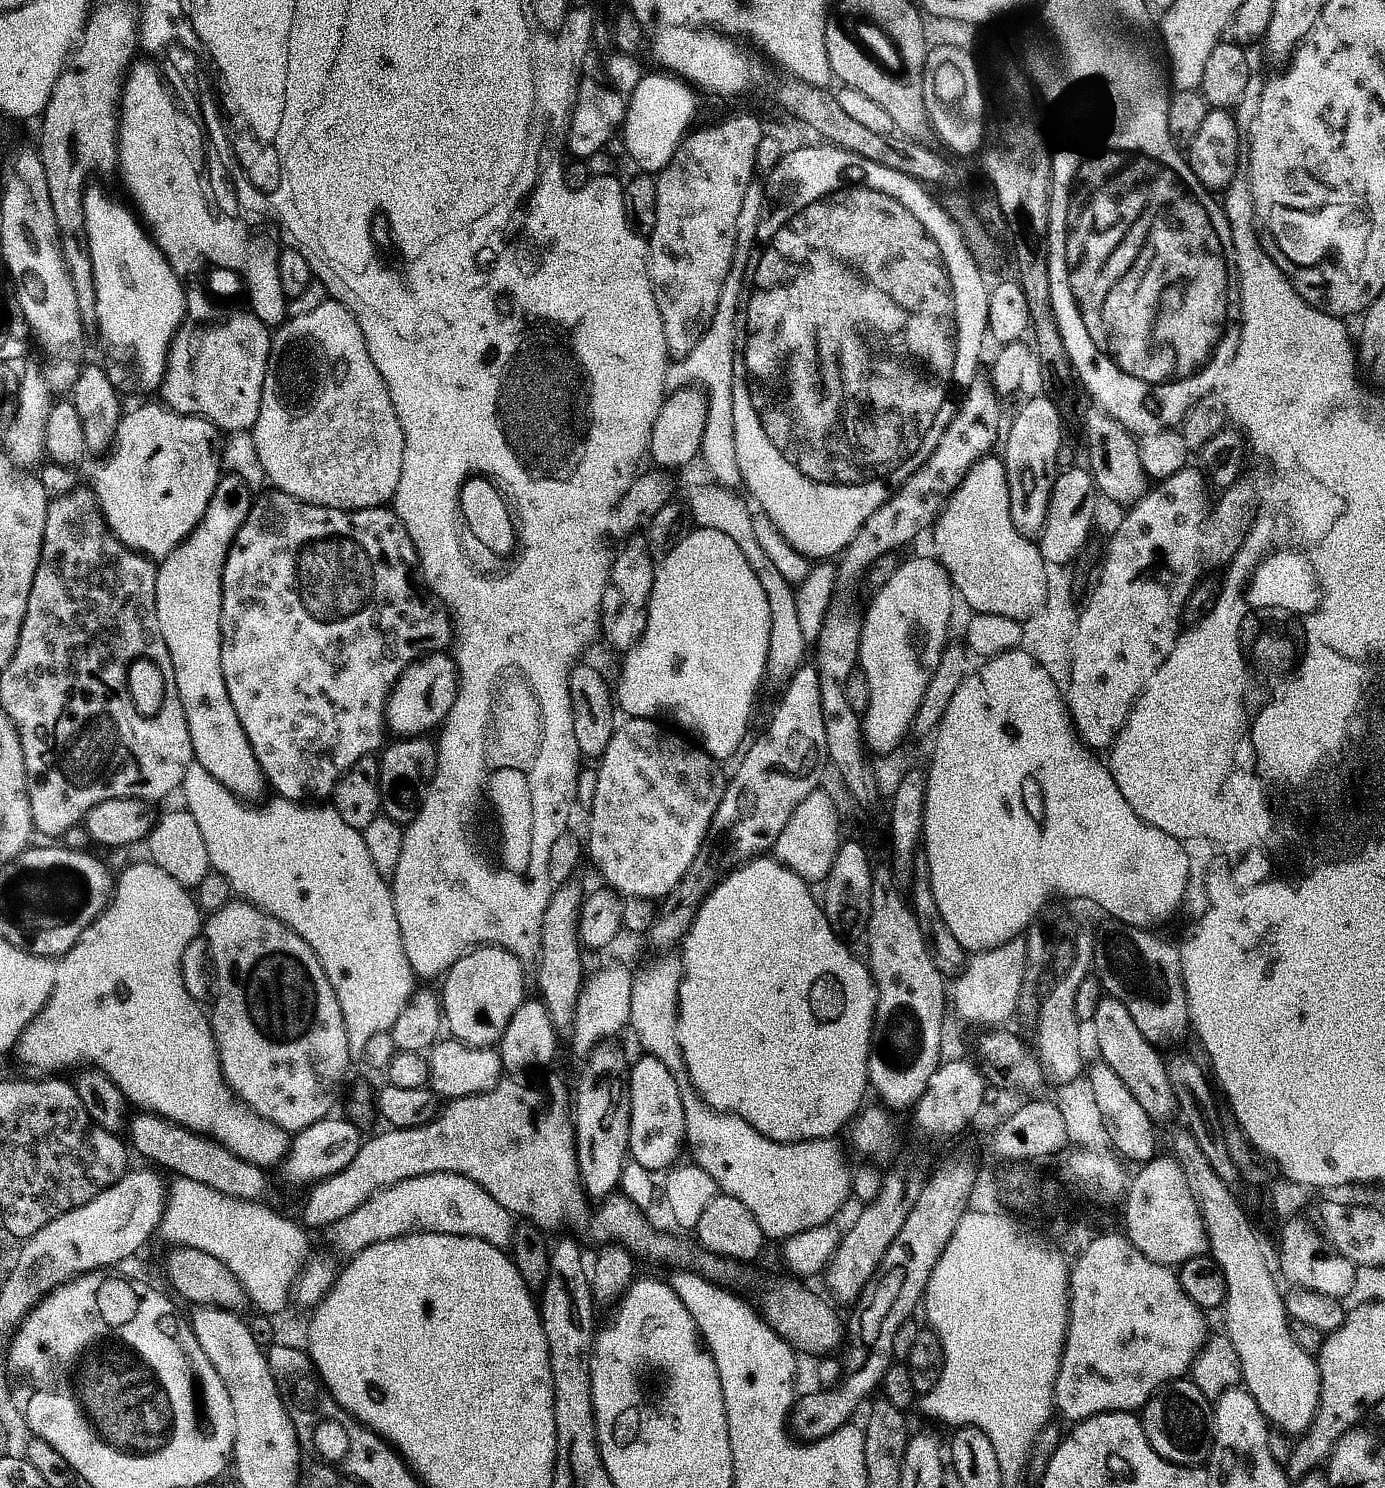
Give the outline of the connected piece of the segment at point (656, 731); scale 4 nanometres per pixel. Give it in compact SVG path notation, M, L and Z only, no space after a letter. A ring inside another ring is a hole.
M628 718L617 727L606 754L599 761L600 773L596 776L596 793L592 796L592 825L588 828L588 840L586 836L586 856L589 861L592 859L591 867L599 873L601 881L621 897L633 896L634 898L648 899L655 902L663 901L680 885L682 878L686 878L690 866L694 866L702 846L712 831L714 814L718 814L718 806L724 797L726 775L724 776L723 770L720 769L723 768L721 761L713 758L710 753L705 752L703 748L697 746L691 739L688 739L690 740L688 741L683 740L683 738L688 739L681 735L679 731L673 730L663 723L654 720Z

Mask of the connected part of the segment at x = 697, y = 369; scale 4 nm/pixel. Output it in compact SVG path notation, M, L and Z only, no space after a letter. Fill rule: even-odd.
M754 182L747 191L742 212L738 216L738 238L736 239L736 254L730 274L726 278L726 286L722 290L722 298L718 310L712 319L712 325L706 330L702 342L690 352L686 358L669 363L667 387L672 390L694 388L703 390L708 397L708 421L702 449L702 464L712 471L711 479L717 485L736 490L741 487L740 467L736 453L734 438L734 362L738 355L736 342L736 319L745 297L744 286L749 269L752 266L757 246L758 230L761 228L761 218L764 216L766 200L761 183Z

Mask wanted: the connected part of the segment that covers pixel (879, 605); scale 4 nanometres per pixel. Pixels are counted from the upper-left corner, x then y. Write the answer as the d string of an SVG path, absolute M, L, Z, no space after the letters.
M935 559L912 560L901 563L898 574L875 593L872 605L862 616L864 629L860 635L860 667L870 682L872 701L868 708L888 708L888 720L904 720L904 724L916 721L922 698L926 698L926 686L934 678L944 657L944 649L950 643L948 627L952 624L952 611L958 605L958 596L952 586L948 571Z

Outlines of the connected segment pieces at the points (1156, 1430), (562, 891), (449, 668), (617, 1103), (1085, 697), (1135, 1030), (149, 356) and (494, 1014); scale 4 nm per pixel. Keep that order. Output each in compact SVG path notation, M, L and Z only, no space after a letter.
M1191 1378L1173 1380L1152 1395L1152 1401L1142 1409L1144 1433L1154 1450L1172 1464L1200 1466L1208 1459L1212 1442L1213 1401L1209 1400Z
M576 882L559 885L553 891L552 901L546 910L544 930L540 939L540 990L544 1004L550 1010L557 1033L564 1034L576 1021L576 1007L580 1001L580 991L584 988L585 949L580 943L580 911L584 909L586 892Z
M433 654L417 660L400 675L400 681L388 700L387 727L391 731L393 728L400 738L435 733L447 721L450 710L454 710L460 682L460 670L451 655Z
M605 1042L587 1057L588 1065L580 1076L580 1086L574 1090L574 1127L580 1177L587 1195L596 1202L607 1200L621 1187L624 1167L630 1160L630 1059L614 1045Z
M1187 466L1168 480L1159 481L1155 485L1156 489L1153 487L1137 504L1127 509L1127 516L1122 522L1122 526L1119 526L1117 532L1112 534L1107 541L1107 544L1109 543L1108 553L1104 556L1104 565L1100 568L1100 577L1097 578L1096 585L1093 586L1092 593L1088 596L1088 601L1083 601L1082 604L1080 615L1083 616L1084 622L1080 627L1079 648L1076 656L1075 688L1072 688L1072 705L1068 707L1068 712L1072 715L1072 723L1076 726L1076 733L1084 741L1085 745L1093 750L1101 750L1100 748L1108 750L1112 748L1132 712L1132 707L1135 706L1139 696L1143 694L1144 687L1150 682L1150 678L1154 678L1154 674L1158 674L1158 670L1171 661L1168 659L1171 658L1172 651L1175 648L1177 651L1178 641L1182 636L1180 619L1184 616L1184 607L1187 606L1188 599L1191 598L1192 591L1196 588L1196 579L1200 576L1200 570L1202 571L1203 536L1205 524L1210 513L1208 480L1203 475L1205 473L1199 467Z
M1104 998L1098 1006L1097 1013L1094 1014L1092 1021L1094 1021L1098 1030L1099 1059L1108 1064L1110 1070L1114 1070L1114 1074L1118 1074L1118 1078L1122 1078L1122 1082L1126 1082L1126 1090L1130 1090L1130 1094L1134 1094L1134 1098L1138 1098L1142 1110L1146 1110L1146 1114L1150 1114L1150 1118L1154 1122L1168 1120L1172 1115L1176 1116L1178 1112L1177 1101L1170 1078L1167 1076L1165 1057L1162 1058L1156 1053L1156 1050L1158 1050L1157 1045L1145 1038L1138 1026L1135 1025L1134 1018L1131 1017L1125 1001Z
M96 186L89 187L84 193L84 234L89 254L92 256L97 288L95 327L100 328L100 340L104 343L102 367L117 390L124 394L155 393L164 382L164 372L168 368L168 349L172 347L172 339L184 322L186 288L185 285L180 285L181 277L176 274L163 251L146 231L145 225L129 212L119 208L114 201L108 200L107 194Z
M485 946L475 948L447 972L442 980L442 1003L451 1039L471 1048L496 1048L499 1045L510 1020L518 1014L526 999L524 964L525 961L510 950Z

